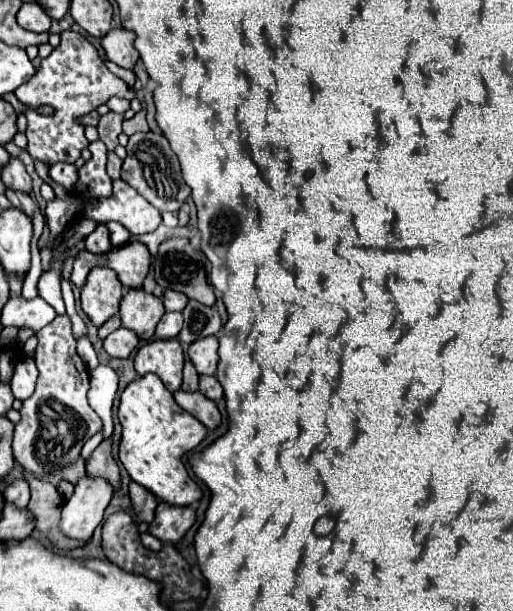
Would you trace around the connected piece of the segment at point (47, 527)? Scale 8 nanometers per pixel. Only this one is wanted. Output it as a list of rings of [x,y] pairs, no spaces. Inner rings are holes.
[[[25,473],[25,479],[31,485],[31,499],[29,499],[27,509],[35,515],[37,529],[61,551],[69,551],[69,549],[87,545],[87,541],[67,539],[67,535],[61,533],[61,529],[59,529],[59,513],[61,513],[63,497],[57,491],[57,487],[51,485],[47,479],[31,477],[29,473]]]

